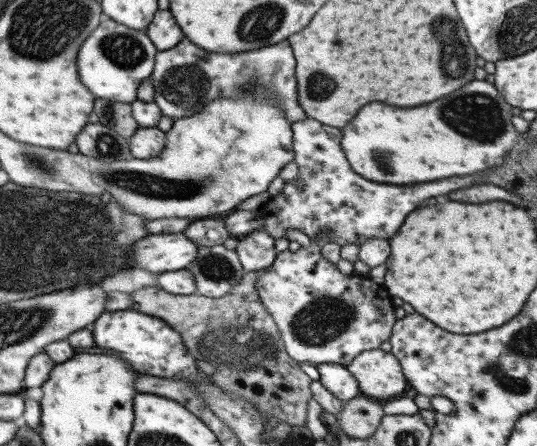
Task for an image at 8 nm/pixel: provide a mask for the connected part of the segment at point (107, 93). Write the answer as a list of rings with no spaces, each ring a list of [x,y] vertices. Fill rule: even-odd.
[[[101,19],[78,49],[78,77],[94,97],[130,104],[136,100],[138,84],[151,75],[156,53],[145,29],[134,31],[111,19]]]

